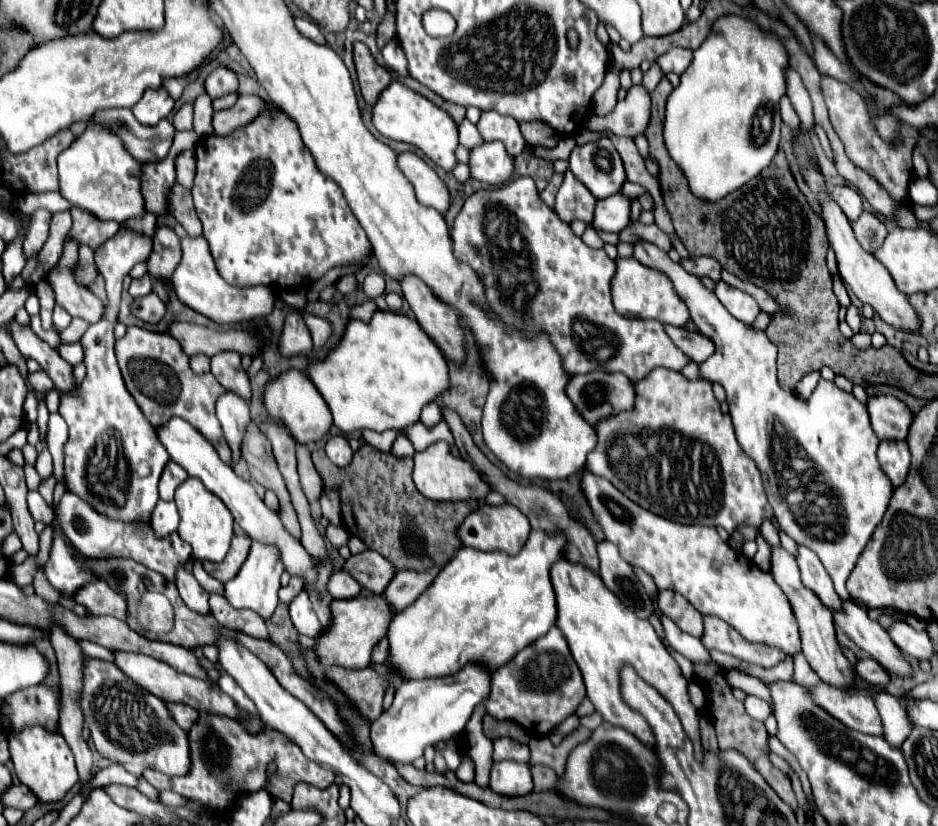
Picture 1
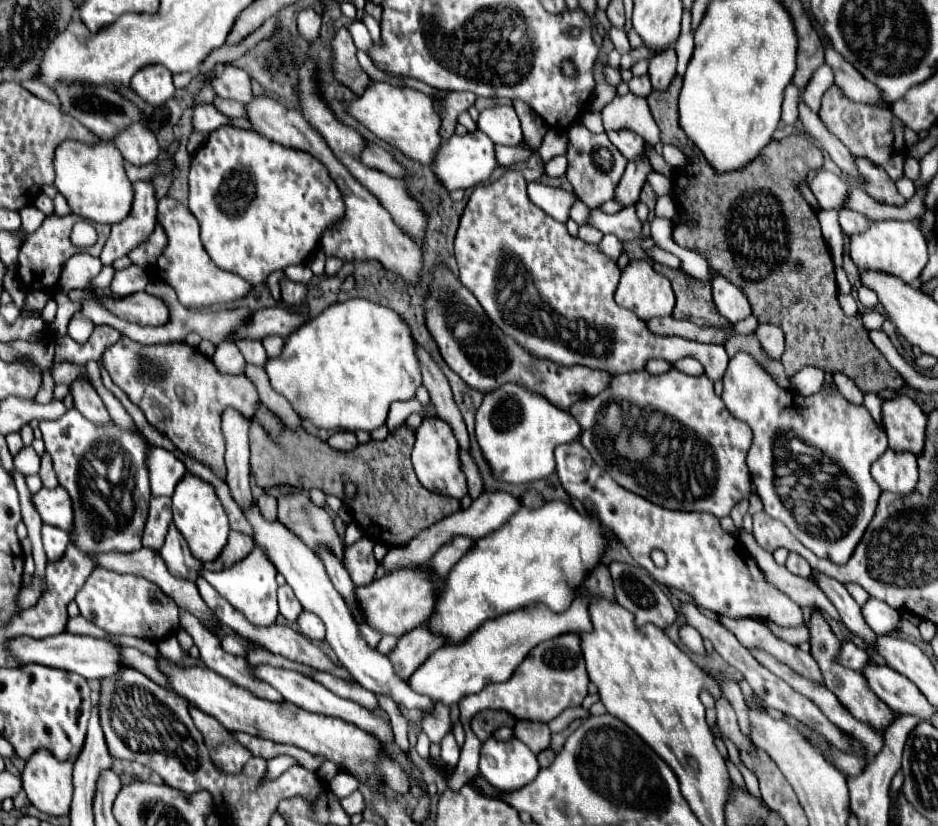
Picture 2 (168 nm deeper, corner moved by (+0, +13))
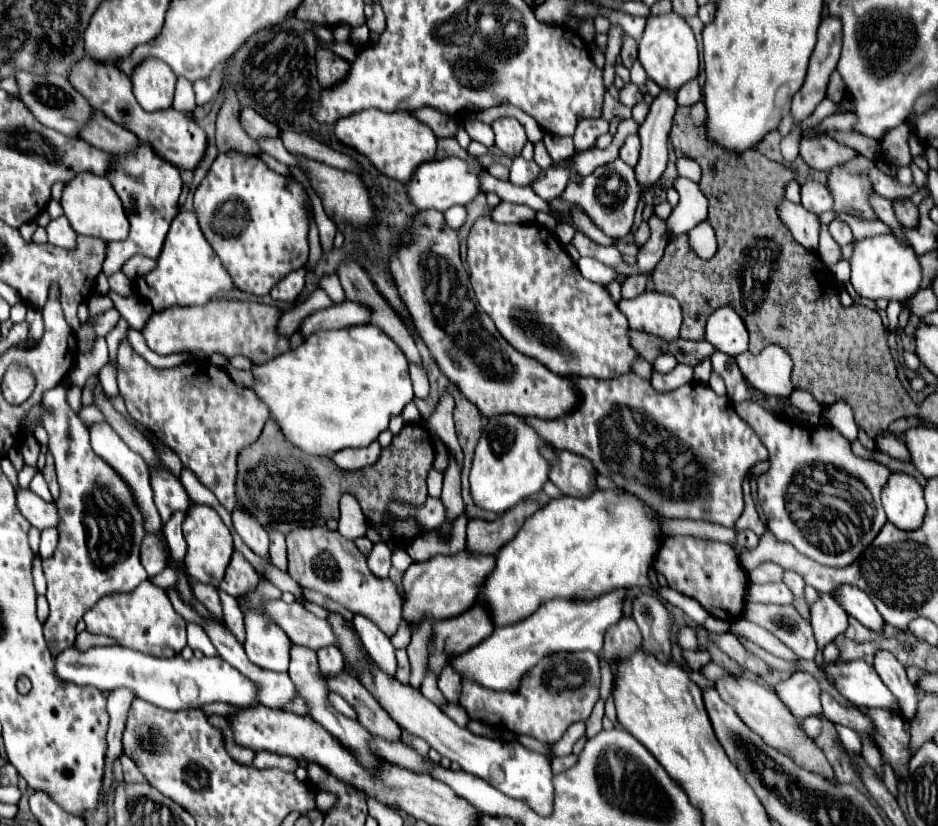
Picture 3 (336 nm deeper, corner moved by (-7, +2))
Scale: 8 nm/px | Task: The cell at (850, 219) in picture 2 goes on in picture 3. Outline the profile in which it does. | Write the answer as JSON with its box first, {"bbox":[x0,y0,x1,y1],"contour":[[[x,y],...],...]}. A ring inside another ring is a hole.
{"bbox":[829,220,853,246],"contour":[[[833,220],[829,224],[829,232],[833,236],[833,240],[839,244],[839,246],[847,246],[853,242],[853,234],[851,234],[851,228],[839,220]]]}

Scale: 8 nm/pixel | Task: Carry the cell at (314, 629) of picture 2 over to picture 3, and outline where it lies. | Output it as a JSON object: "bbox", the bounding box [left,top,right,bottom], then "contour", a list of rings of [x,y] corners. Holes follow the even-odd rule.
{"bbox":[317,648,345,676],"contour":[[[321,648],[321,650],[317,650],[317,656],[319,656],[321,672],[325,676],[337,676],[345,670],[343,654],[337,648]]]}

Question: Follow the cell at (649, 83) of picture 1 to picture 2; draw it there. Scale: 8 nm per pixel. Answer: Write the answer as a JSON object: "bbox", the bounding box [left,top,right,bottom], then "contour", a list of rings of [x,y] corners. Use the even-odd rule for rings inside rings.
{"bbox":[628,75,652,97],"contour":[[[648,75],[632,77],[628,85],[630,85],[630,91],[632,91],[632,93],[642,95],[642,97],[648,97],[648,95],[650,95],[650,91],[652,91],[652,83],[650,83],[650,77],[648,77]]]}

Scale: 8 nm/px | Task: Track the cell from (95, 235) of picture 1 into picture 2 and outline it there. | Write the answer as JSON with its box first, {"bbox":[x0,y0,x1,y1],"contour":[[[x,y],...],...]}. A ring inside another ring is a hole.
{"bbox":[18,213,110,289],"contour":[[[70,213],[70,215],[64,215],[64,217],[58,217],[58,215],[50,215],[44,219],[44,223],[22,243],[20,247],[20,257],[18,257],[18,275],[20,275],[20,281],[26,289],[52,289],[56,287],[58,279],[60,279],[60,271],[66,263],[66,259],[74,253],[80,253],[80,251],[88,251],[90,255],[98,257],[108,235],[110,235],[110,225],[106,223],[92,223],[92,227],[96,229],[98,233],[98,241],[92,245],[92,247],[76,247],[72,245],[70,241],[70,233],[72,233],[72,227],[74,223],[78,221],[88,221],[76,213]]]}

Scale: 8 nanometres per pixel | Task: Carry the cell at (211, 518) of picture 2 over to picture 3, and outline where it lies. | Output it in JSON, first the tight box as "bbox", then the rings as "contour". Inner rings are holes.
{"bbox":[183,506,233,586],"contour":[[[191,506],[187,520],[183,522],[183,538],[187,542],[187,554],[185,554],[185,568],[191,578],[203,584],[219,586],[219,582],[225,576],[225,568],[233,554],[233,538],[229,528],[223,524],[219,514],[209,506]]]}

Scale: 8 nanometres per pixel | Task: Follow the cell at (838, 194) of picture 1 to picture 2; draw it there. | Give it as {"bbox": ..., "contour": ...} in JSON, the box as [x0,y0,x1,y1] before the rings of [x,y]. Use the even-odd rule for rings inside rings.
{"bbox":[810,171,850,211],"contour":[[[818,171],[818,175],[810,183],[810,189],[816,195],[822,209],[840,211],[844,209],[850,195],[848,183],[840,175],[834,175],[830,171]]]}

